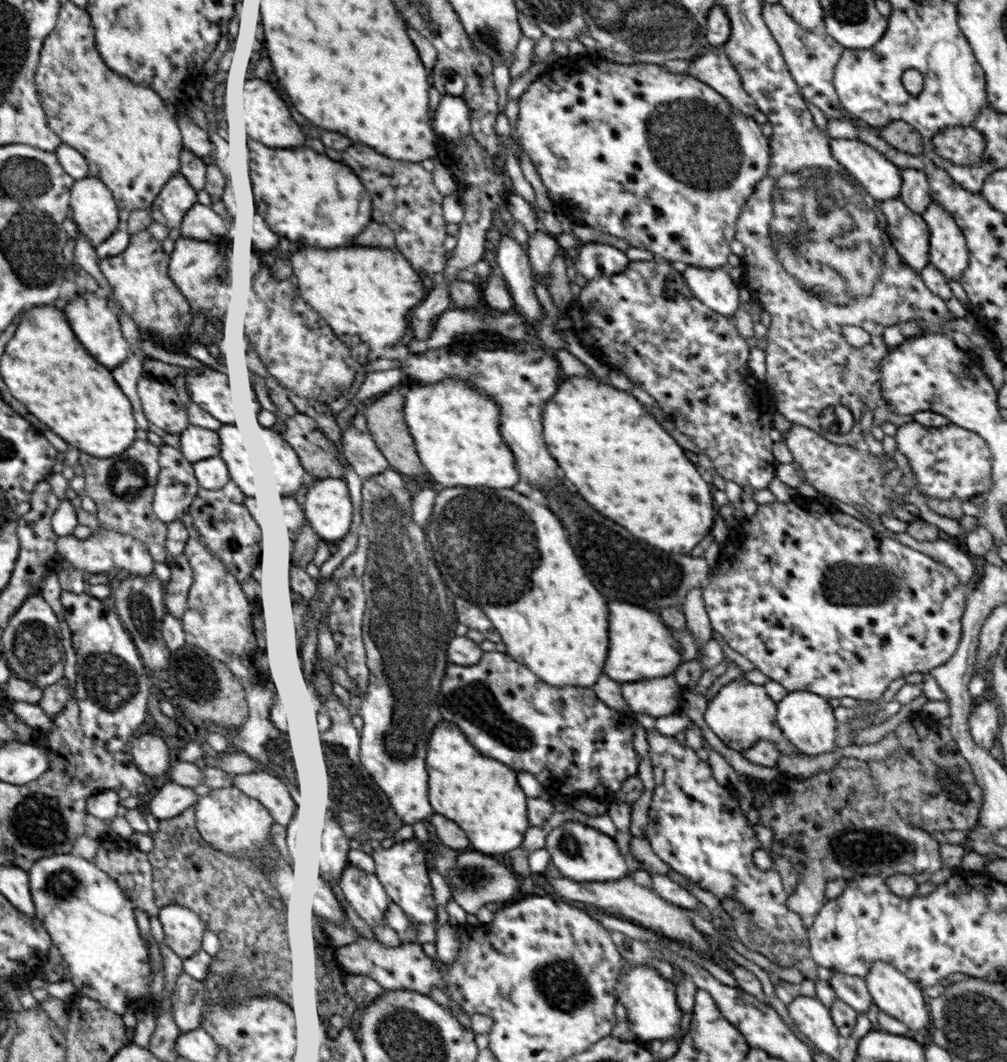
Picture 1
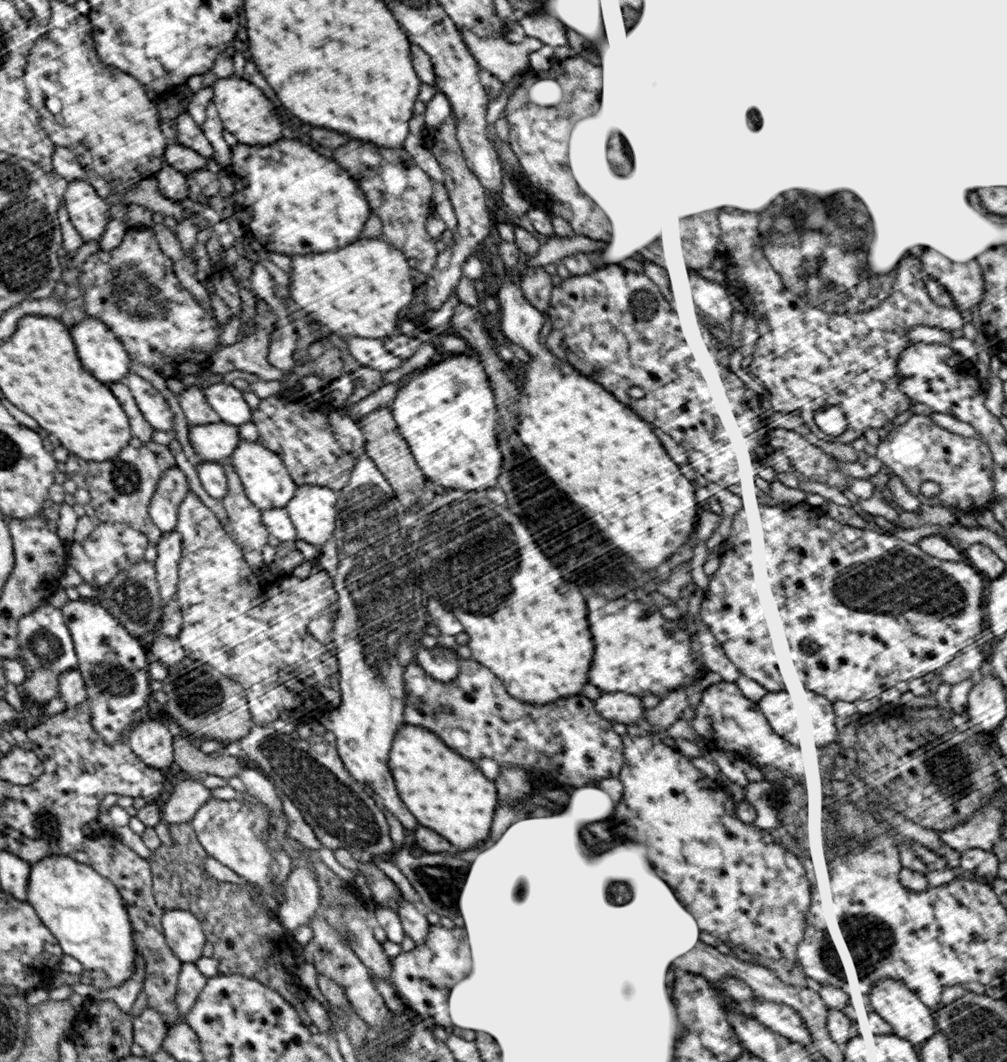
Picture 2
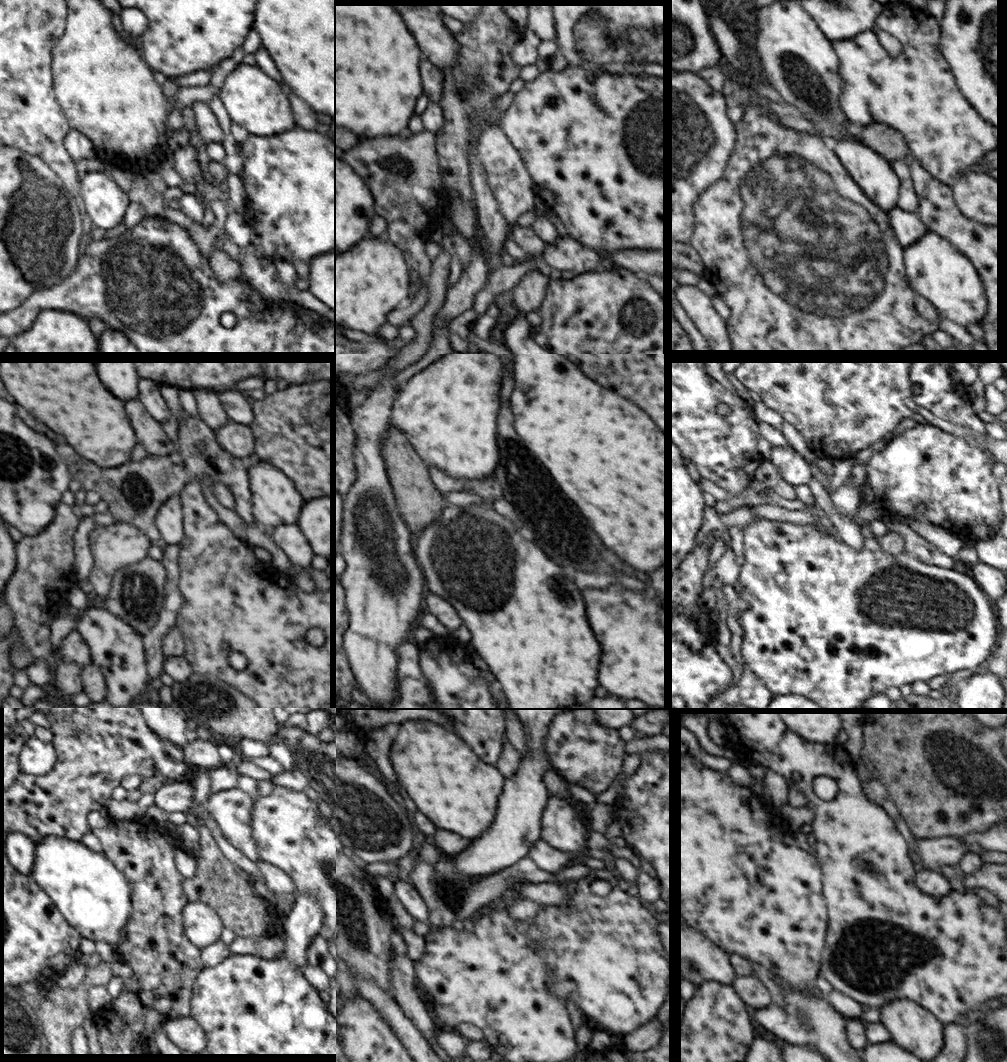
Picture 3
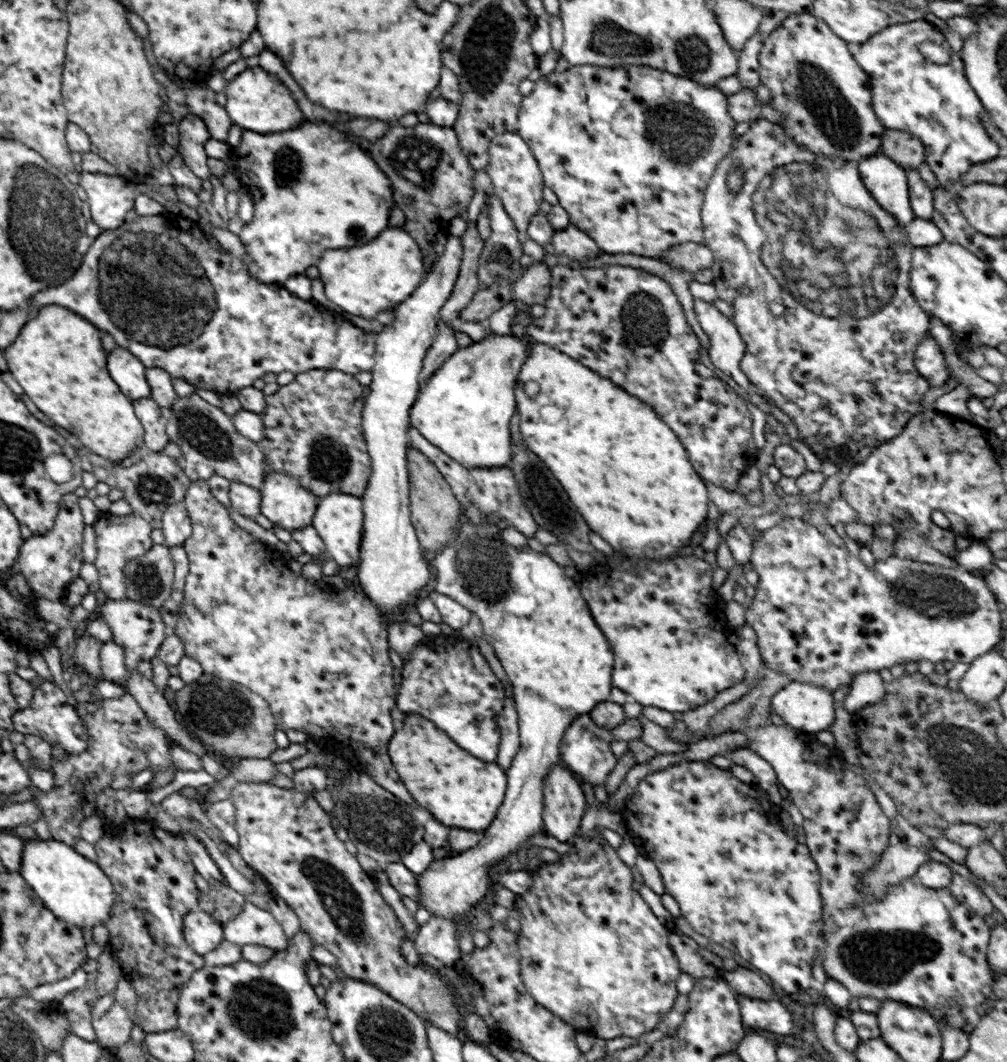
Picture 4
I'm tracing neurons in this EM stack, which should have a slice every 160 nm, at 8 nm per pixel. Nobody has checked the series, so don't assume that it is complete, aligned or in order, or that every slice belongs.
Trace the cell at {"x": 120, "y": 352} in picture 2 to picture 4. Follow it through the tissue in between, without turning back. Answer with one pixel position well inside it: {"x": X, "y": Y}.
{"x": 130, "y": 374}

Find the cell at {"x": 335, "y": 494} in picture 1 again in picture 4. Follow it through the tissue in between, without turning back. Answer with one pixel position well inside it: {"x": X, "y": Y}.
{"x": 338, "y": 519}

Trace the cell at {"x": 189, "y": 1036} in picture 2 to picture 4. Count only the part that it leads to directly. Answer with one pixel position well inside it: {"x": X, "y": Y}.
{"x": 172, "y": 1047}

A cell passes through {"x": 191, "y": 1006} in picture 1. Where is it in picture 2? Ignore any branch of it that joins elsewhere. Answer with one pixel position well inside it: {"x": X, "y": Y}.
{"x": 190, "y": 984}

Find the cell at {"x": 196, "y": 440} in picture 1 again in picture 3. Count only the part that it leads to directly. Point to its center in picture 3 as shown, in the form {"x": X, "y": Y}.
{"x": 238, "y": 439}

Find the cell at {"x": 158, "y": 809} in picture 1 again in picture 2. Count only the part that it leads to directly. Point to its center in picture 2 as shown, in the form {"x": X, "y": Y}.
{"x": 188, "y": 796}

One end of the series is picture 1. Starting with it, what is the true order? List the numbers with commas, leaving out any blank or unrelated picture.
1, 2, 3, 4

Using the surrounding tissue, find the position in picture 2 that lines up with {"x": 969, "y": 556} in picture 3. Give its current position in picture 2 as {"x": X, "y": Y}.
{"x": 974, "y": 547}

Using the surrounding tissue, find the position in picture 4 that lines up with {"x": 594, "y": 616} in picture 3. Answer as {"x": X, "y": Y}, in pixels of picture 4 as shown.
{"x": 602, "y": 616}

